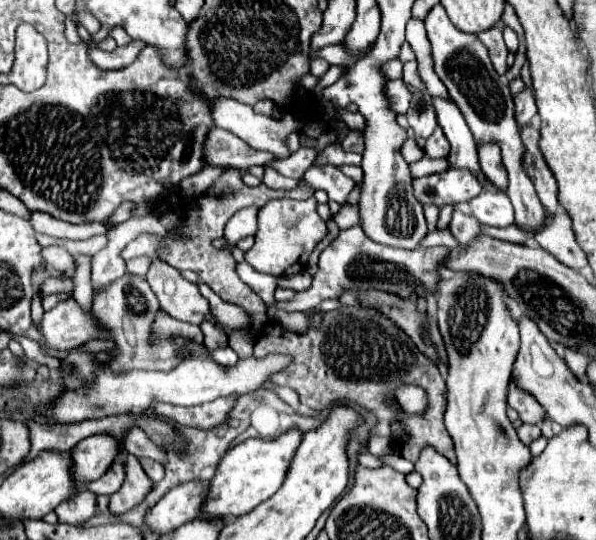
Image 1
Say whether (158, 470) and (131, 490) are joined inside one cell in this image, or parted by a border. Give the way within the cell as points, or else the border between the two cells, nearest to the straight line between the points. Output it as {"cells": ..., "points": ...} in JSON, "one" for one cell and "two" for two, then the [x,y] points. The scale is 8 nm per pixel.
{"cells":"two","points":[[144,469],[146,475],[148,475],[148,477],[150,477],[150,479],[155,484]]}

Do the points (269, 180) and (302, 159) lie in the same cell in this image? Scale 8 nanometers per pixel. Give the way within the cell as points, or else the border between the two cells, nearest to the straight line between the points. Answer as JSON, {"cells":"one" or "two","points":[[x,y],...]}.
{"cells":"two","points":[[269,166],[276,168],[282,175],[299,180]]}

